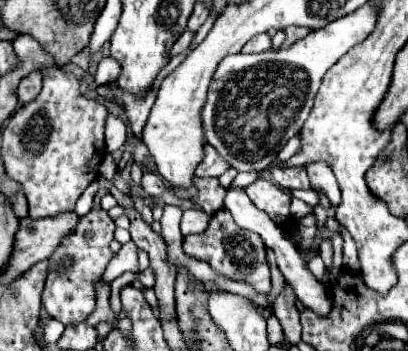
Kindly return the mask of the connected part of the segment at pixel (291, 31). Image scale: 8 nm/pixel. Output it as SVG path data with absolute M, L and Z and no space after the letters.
M287 26L285 28L285 42L283 42L283 48L289 48L295 40L299 38L305 38L309 34L309 28L297 28L297 26Z

